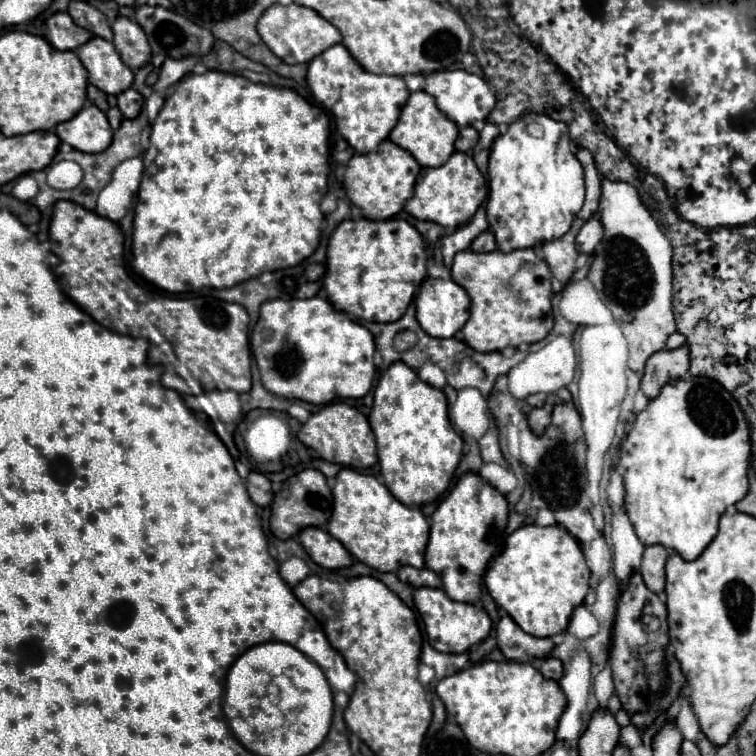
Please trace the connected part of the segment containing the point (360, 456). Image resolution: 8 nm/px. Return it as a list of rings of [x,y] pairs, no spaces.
[[[331,403],[323,407],[319,413],[313,413],[309,421],[303,423],[297,437],[303,445],[317,451],[319,457],[329,463],[337,463],[351,469],[369,469],[377,463],[375,435],[369,427],[367,417],[345,403]]]

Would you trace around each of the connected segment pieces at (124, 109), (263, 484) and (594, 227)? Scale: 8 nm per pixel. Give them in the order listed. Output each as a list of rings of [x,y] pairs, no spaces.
[[[131,87],[131,89],[123,91],[123,95],[117,97],[117,105],[119,105],[121,113],[125,115],[125,119],[135,119],[141,113],[141,109],[143,109],[145,99],[143,99],[143,95],[139,91],[135,91]]]
[[[249,473],[247,491],[249,491],[249,497],[253,499],[253,503],[259,507],[267,507],[273,499],[271,481],[263,473]]]
[[[593,217],[583,225],[583,229],[577,235],[577,251],[591,255],[601,239],[603,239],[603,227],[601,227],[599,219]]]

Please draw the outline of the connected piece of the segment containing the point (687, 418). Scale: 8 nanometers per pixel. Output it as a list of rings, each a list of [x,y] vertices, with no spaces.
[[[691,377],[689,381],[677,379],[675,383],[667,383],[661,389],[659,397],[651,399],[649,405],[641,413],[635,415],[635,419],[629,425],[627,437],[623,439],[623,443],[619,447],[619,461],[615,465],[617,473],[623,477],[623,483],[625,483],[625,509],[627,509],[627,515],[629,515],[633,527],[635,527],[635,533],[637,533],[639,541],[643,545],[657,545],[659,543],[659,545],[663,545],[667,549],[677,551],[687,561],[697,559],[703,553],[703,549],[707,547],[707,543],[711,543],[711,539],[717,535],[717,523],[719,523],[719,517],[725,513],[725,509],[735,505],[737,501],[741,501],[747,495],[747,489],[749,489],[747,471],[749,471],[749,459],[751,459],[749,423],[747,423],[745,413],[741,411],[739,403],[733,401],[731,393],[721,383],[697,383],[697,381],[711,381],[711,379],[707,379],[707,377]]]

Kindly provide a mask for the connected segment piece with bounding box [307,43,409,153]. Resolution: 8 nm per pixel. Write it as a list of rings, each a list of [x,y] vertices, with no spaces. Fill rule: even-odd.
[[[341,43],[329,47],[309,63],[307,85],[313,99],[335,117],[337,131],[357,153],[375,151],[375,147],[389,137],[399,119],[401,107],[409,97],[403,77],[375,75],[365,71],[353,61]]]

